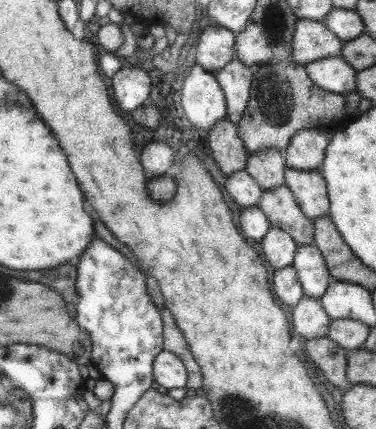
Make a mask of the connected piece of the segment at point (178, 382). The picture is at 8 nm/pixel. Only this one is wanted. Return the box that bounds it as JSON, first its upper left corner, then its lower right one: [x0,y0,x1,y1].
[153,349,187,388]

